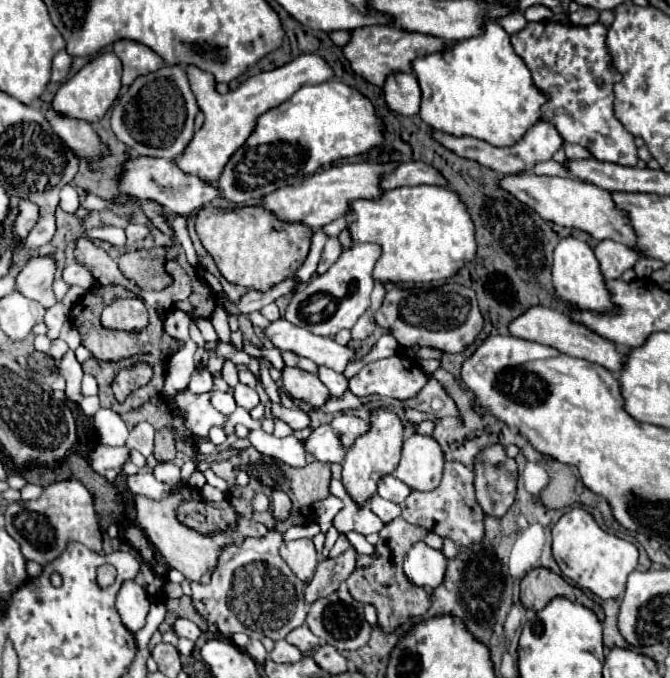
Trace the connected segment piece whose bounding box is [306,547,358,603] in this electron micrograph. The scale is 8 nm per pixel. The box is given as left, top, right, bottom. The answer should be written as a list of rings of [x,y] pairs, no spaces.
[[[350,547],[336,559],[320,561],[312,581],[306,585],[306,603],[314,603],[320,597],[332,595],[340,583],[352,575],[352,569],[356,569],[356,555],[356,549]]]

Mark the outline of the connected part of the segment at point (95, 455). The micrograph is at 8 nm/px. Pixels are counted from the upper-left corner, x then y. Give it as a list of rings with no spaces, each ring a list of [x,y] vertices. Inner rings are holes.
[[[98,445],[90,453],[90,465],[96,469],[96,473],[102,473],[106,469],[122,471],[124,463],[130,459],[130,449],[128,447],[108,447],[108,445]]]

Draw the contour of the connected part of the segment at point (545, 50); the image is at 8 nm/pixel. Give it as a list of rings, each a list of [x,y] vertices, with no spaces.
[[[538,21],[514,33],[510,43],[514,53],[530,69],[534,87],[548,97],[542,105],[542,119],[556,127],[564,143],[582,145],[598,161],[636,165],[634,137],[614,117],[612,109],[612,85],[620,81],[620,73],[616,73],[612,61],[608,61],[608,47],[604,45],[606,35],[608,27],[602,23],[578,27],[572,23]]]

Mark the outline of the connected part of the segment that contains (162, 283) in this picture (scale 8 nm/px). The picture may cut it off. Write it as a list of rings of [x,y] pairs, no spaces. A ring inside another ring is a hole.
[[[140,249],[128,251],[118,259],[124,277],[136,281],[140,289],[160,291],[172,283],[172,277],[164,269],[164,249]]]

